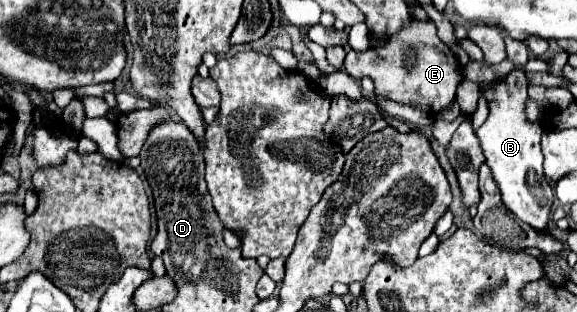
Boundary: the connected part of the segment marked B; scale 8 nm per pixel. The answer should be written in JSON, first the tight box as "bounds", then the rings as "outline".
{"bounds":[475,70,553,232],"outline":[[[513,70],[505,80],[483,86],[485,98],[489,102],[491,114],[487,122],[475,130],[481,140],[483,152],[487,156],[487,164],[493,170],[493,176],[501,188],[503,204],[507,210],[515,214],[521,222],[529,224],[539,232],[547,232],[551,204],[553,204],[553,188],[549,180],[543,176],[543,154],[541,154],[541,124],[533,124],[525,116],[525,100],[527,100],[527,78],[521,70]]]}

